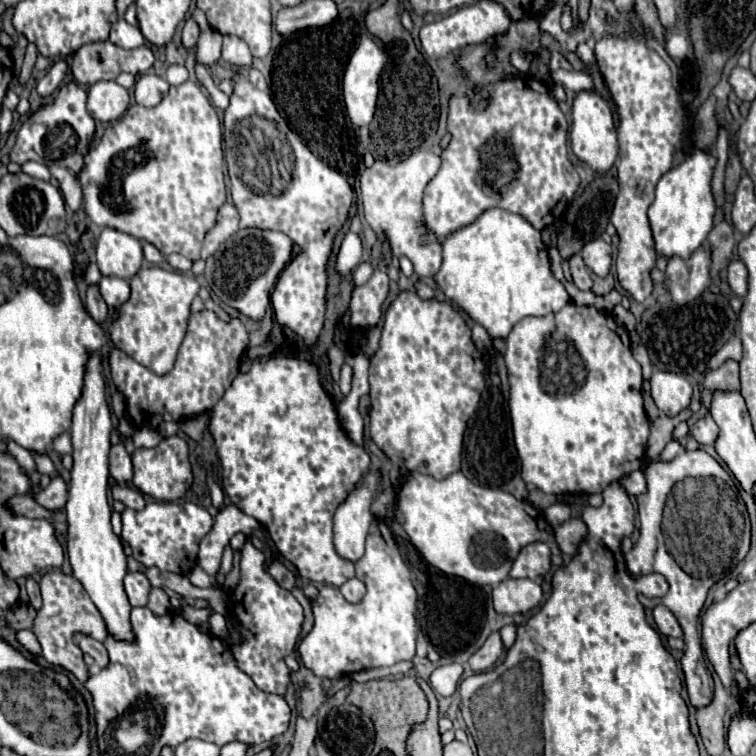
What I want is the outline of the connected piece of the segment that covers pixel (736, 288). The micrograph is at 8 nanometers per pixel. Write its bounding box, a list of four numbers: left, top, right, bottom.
[728,260,746,296]

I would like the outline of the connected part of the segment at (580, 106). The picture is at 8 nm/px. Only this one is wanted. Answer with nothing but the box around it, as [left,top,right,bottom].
[570,90,618,172]

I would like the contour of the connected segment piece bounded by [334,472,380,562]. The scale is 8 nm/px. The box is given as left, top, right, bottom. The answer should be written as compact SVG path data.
M368 474L334 514L334 548L348 562L358 562L364 556L364 542L374 520L370 504L378 484L380 474Z

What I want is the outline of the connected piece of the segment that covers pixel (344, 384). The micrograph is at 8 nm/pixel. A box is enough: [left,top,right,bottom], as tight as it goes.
[339,364,353,396]

